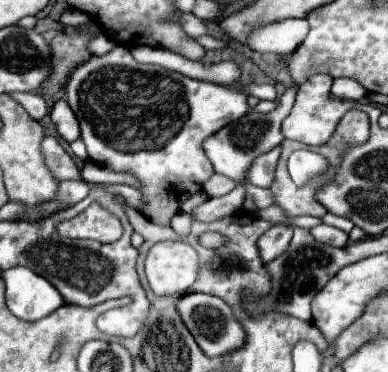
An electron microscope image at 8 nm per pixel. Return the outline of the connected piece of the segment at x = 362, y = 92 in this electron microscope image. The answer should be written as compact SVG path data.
M346 77L334 79L330 93L334 97L338 97L338 99L356 99L356 101L362 99L362 97L366 97L366 89L358 81L346 79Z

